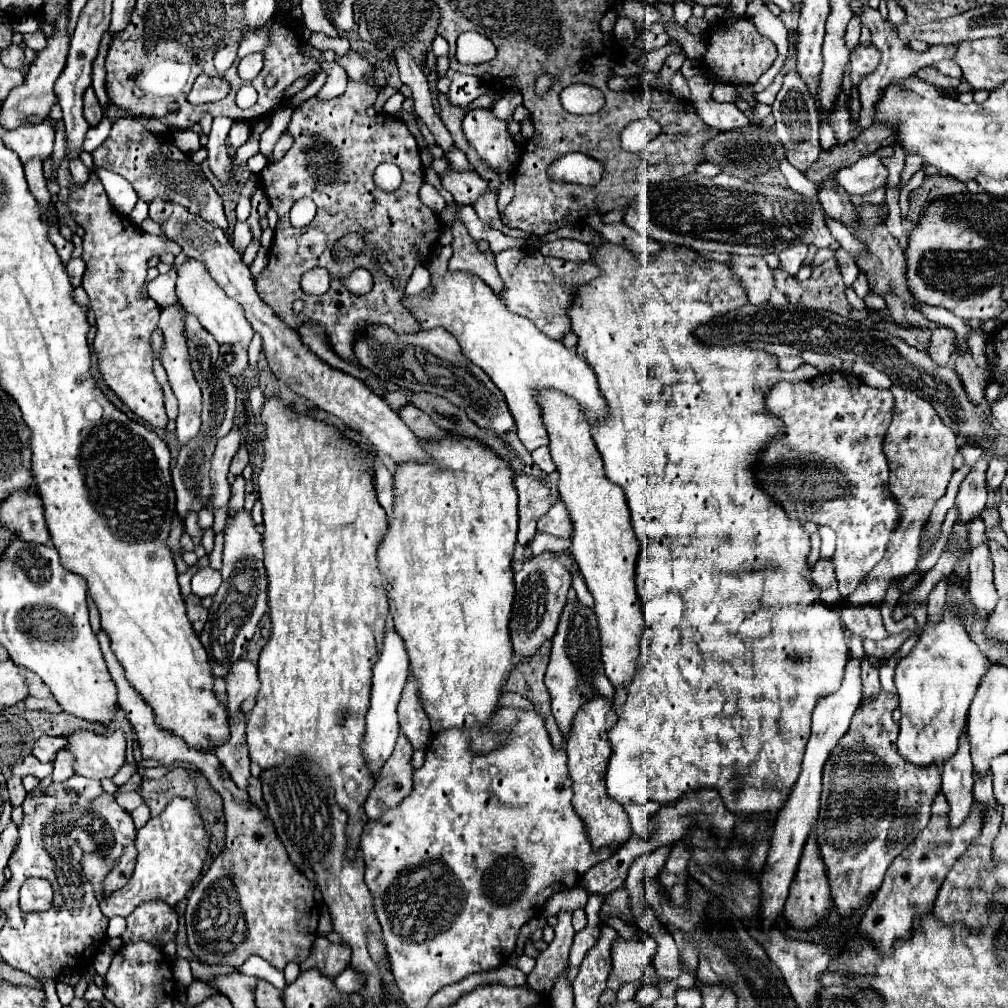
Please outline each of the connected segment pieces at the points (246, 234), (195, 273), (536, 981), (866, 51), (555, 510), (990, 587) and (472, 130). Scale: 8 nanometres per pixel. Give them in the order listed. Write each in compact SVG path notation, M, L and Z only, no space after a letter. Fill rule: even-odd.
M237 222L235 224L235 230L233 230L233 238L235 238L235 242L239 242L241 248L245 248L253 240L253 234L251 234L249 224L247 222Z
M189 258L179 268L175 266L175 270L179 274L179 278L177 278L177 298L187 308L187 312L197 316L199 324L209 334L213 334L213 338L219 344L235 346L237 342L241 342L243 346L249 346L249 342L253 338L253 328L251 328L251 324L247 324L247 318L243 316L243 306L235 304L235 300L231 300L225 294L225 290L211 278L207 266L203 262L199 262L199 260Z
M561 910L557 914L559 924L555 926L555 940L549 944L547 950L543 950L539 954L537 966L527 976L527 986L533 988L535 992L549 994L555 980L559 978L559 974L567 968L569 948L573 944L573 936L575 936L575 930L571 926L571 916L573 914L565 912L565 910Z
M857 44L855 50L851 52L851 62L849 62L849 76L851 84L859 86L863 76L871 74L879 66L881 52L873 44Z
M555 502L555 506L537 522L537 532L543 534L551 534L557 538L571 538L573 536L573 524L571 524L571 516L567 514L567 508L559 502Z
M981 544L979 548L971 548L969 552L967 590L977 610L983 610L987 614L995 610L999 596L993 584L993 560L985 544Z
M471 110L463 118L463 132L491 170L513 170L517 166L519 150L507 132L507 124L497 120L491 110Z

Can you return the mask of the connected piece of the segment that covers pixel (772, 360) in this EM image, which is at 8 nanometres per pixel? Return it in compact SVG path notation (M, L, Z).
M601 242L591 256L591 262L601 270L601 274L589 284L579 284L579 288L575 288L575 302L571 304L567 314L571 318L571 328L579 338L577 354L581 354L595 372L599 392L607 402L609 416L595 422L593 440L603 456L607 478L625 490L633 530L637 532L637 538L641 542L635 584L645 616L645 630L639 642L639 664L631 684L627 686L627 702L615 722L615 728L607 732L613 746L613 754L609 760L611 766L607 768L607 792L613 800L621 804L645 804L649 800L667 804L681 798L689 790L711 786L719 790L725 806L735 816L747 818L753 814L769 812L773 820L773 816L779 812L779 808L783 808L785 800L789 798L791 788L801 772L801 760L807 746L807 736L811 732L811 712L823 696L839 688L839 680L843 680L845 664L849 658L839 612L827 608L821 602L819 588L811 580L813 566L807 562L811 550L809 534L803 530L803 524L799 520L791 520L787 512L761 488L755 472L765 444L783 434L783 422L765 408L765 396L769 394L773 384L781 380L811 380L817 376L817 370L805 366L803 370L783 372L777 364L777 356L765 350L753 350L743 342L729 346L705 346L697 340L695 332L699 326L705 326L713 318L737 310L749 302L745 288L731 272L727 262L717 262L691 248L679 246L663 248L655 256L641 256L629 252L621 244L611 242Z

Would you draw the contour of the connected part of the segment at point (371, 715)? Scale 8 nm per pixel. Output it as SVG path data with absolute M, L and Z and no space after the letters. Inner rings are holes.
M387 632L385 634L385 642L383 642L383 652L377 660L377 664L373 666L373 688L371 688L371 708L367 712L367 732L363 736L363 756L365 756L365 764L371 770L373 780L377 780L379 770L383 768L383 764L387 762L387 758L393 752L397 734L399 734L399 722L397 722L397 704L409 674L409 660L407 660L407 652L405 652L405 644L401 640L399 634L395 632Z

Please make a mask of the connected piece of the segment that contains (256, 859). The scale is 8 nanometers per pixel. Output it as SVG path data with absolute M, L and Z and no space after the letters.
M101 628L97 632L109 674L119 690L119 706L131 726L137 730L143 758L153 758L163 766L171 762L195 764L223 798L223 812L227 824L227 842L223 852L213 860L211 868L203 874L201 882L193 888L187 900L187 940L193 954L211 966L227 964L239 968L249 956L261 956L277 970L285 964L307 960L311 946L317 938L319 908L313 898L313 884L289 860L289 854L271 826L271 820L251 802L249 794L235 786L233 780L221 776L221 764L213 752L197 752L171 734L155 726L151 708L131 688L125 678L123 666L111 650L111 638Z

